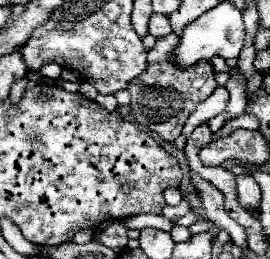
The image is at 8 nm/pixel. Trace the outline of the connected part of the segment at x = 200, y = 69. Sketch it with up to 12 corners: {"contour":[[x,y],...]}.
{"contour":[[157,39],[129,83],[133,119],[163,141],[217,87],[207,61],[177,69]]}

